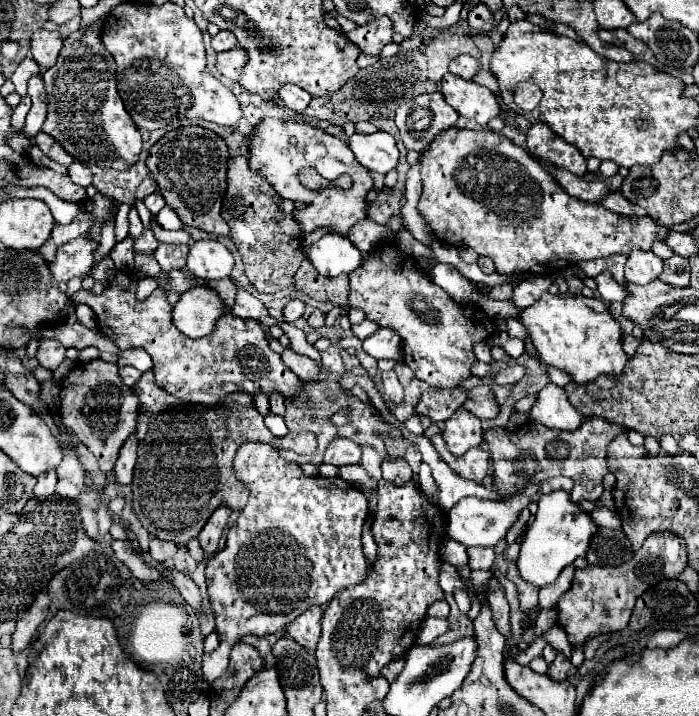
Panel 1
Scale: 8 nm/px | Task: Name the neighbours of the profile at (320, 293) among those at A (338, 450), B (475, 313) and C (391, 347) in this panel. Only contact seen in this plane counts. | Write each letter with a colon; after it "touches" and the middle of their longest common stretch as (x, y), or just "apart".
A: apart
B: touches (348, 291)
C: apart

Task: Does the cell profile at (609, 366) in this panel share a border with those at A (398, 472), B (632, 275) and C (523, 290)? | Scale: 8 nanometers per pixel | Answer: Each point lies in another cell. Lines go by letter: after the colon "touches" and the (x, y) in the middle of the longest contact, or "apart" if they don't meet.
A: apart
B: apart
C: touches (534, 301)

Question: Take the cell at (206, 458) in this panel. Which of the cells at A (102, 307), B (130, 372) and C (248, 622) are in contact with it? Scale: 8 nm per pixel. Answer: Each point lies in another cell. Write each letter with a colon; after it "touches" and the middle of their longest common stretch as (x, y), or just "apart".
A: touches (159, 386)
B: touches (137, 380)
C: touches (235, 474)

